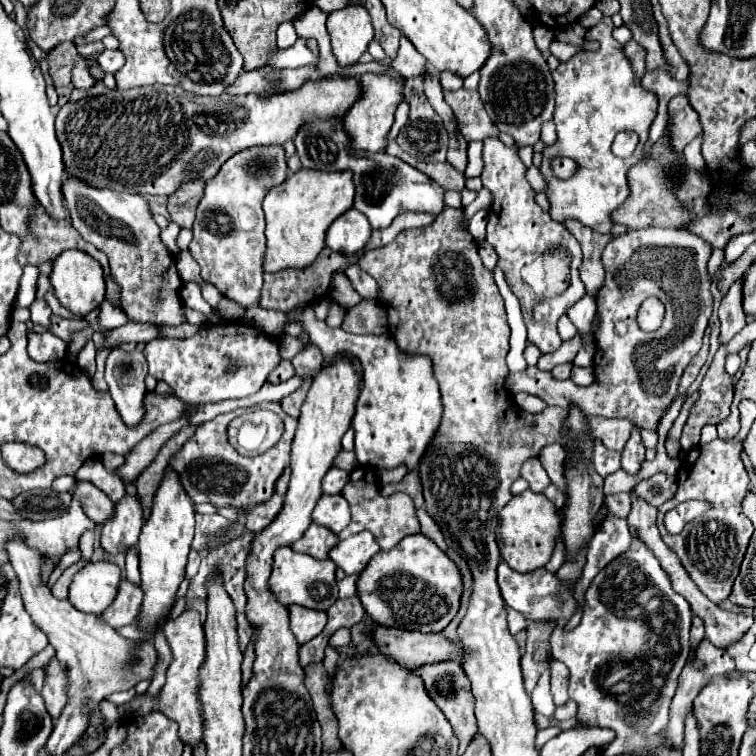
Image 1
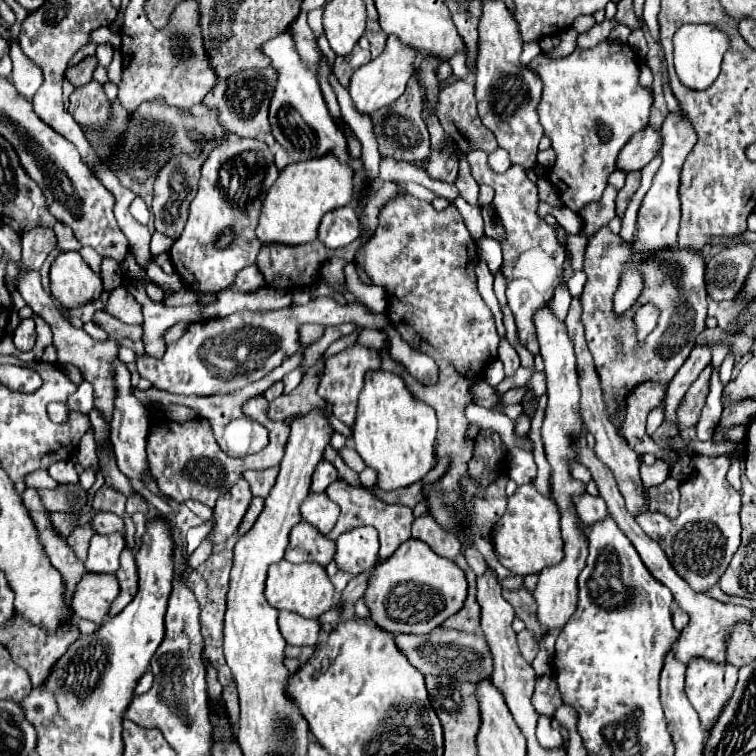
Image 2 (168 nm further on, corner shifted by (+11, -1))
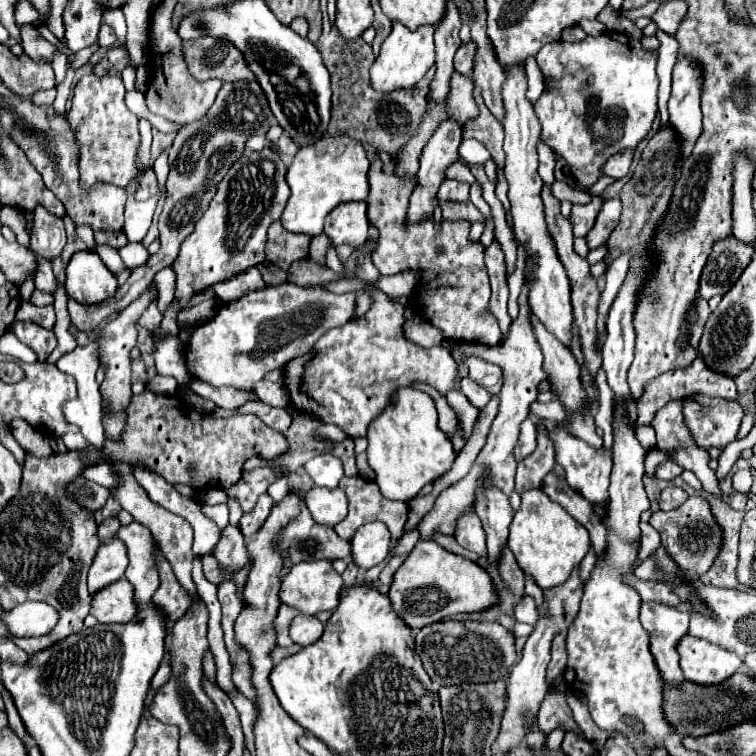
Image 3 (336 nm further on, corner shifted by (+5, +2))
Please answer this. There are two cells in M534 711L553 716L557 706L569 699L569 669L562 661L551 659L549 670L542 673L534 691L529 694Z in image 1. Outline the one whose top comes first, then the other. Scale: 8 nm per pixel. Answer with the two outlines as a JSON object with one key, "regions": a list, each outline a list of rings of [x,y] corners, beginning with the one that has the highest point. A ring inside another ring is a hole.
{"regions":[[[[551,659],[549,664],[551,695],[555,705],[562,706],[569,699],[569,669],[562,661]]],[[[546,670],[545,673],[542,673],[542,676],[540,677],[540,680],[538,680],[534,691],[532,691],[529,696],[536,713],[544,716],[553,716],[557,705],[555,705],[551,695],[549,670]]]]}

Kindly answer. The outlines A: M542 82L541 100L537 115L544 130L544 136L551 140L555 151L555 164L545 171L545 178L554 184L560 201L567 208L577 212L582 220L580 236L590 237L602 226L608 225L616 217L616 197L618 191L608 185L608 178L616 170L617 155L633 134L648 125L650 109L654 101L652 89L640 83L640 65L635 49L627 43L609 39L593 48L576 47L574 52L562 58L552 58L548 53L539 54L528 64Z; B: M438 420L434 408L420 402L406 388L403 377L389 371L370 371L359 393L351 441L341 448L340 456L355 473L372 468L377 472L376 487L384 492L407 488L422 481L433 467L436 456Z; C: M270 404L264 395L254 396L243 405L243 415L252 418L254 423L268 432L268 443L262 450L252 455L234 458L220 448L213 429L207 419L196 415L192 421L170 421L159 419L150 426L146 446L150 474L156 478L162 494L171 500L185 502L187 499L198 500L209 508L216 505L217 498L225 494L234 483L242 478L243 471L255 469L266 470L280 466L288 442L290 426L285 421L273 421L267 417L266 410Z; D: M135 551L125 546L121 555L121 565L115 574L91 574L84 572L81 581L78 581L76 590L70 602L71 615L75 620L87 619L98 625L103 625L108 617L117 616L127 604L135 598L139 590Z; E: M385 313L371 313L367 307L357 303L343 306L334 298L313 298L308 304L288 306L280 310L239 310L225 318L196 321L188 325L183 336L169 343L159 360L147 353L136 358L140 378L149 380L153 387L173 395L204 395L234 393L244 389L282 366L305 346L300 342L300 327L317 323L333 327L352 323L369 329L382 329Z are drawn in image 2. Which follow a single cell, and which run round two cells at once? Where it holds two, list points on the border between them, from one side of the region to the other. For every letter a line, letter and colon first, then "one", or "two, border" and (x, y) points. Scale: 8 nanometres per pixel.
A: two, border (607, 184), (598, 200), (592, 201), (576, 211)
B: two, border (352, 441), (353, 448), (366, 466)
C: one
D: two, border (115, 574), (119, 585), (119, 593), (109, 606), (109, 615)
E: one

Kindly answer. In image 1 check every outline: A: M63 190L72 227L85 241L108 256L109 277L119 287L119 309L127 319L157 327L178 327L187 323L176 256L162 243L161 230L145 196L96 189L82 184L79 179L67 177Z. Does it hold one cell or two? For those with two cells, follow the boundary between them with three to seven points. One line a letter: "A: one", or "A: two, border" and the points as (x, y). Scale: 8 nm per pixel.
A: one

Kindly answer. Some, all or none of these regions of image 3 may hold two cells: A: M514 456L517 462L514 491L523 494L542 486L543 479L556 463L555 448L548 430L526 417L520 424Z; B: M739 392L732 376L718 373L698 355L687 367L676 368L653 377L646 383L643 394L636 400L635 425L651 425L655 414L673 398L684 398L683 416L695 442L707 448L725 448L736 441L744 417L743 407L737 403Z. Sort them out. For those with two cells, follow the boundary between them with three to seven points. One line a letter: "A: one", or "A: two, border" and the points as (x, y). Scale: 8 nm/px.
A: two, border (537, 424), (535, 426), (535, 448), (526, 457), (521, 458), (517, 462)
B: two, border (684, 398), (694, 394), (705, 394), (736, 400)

